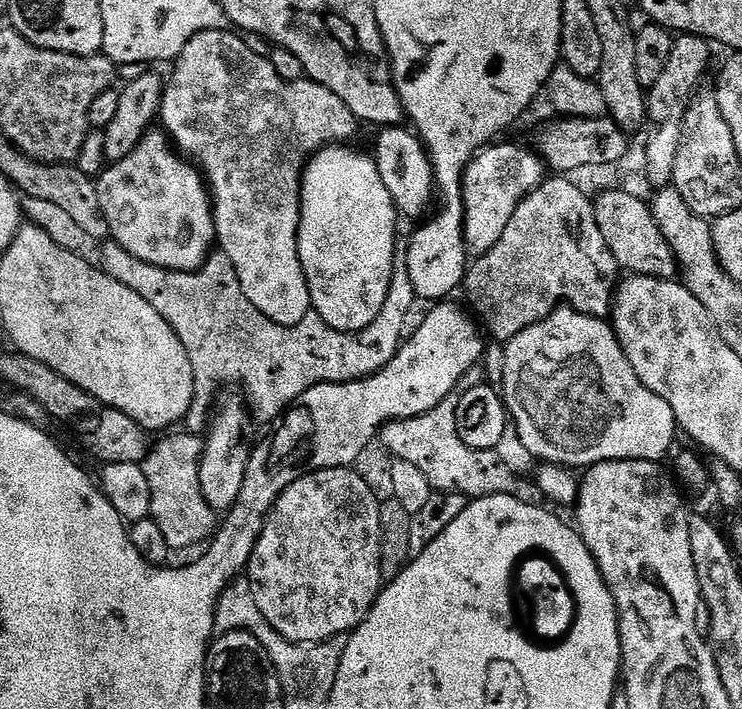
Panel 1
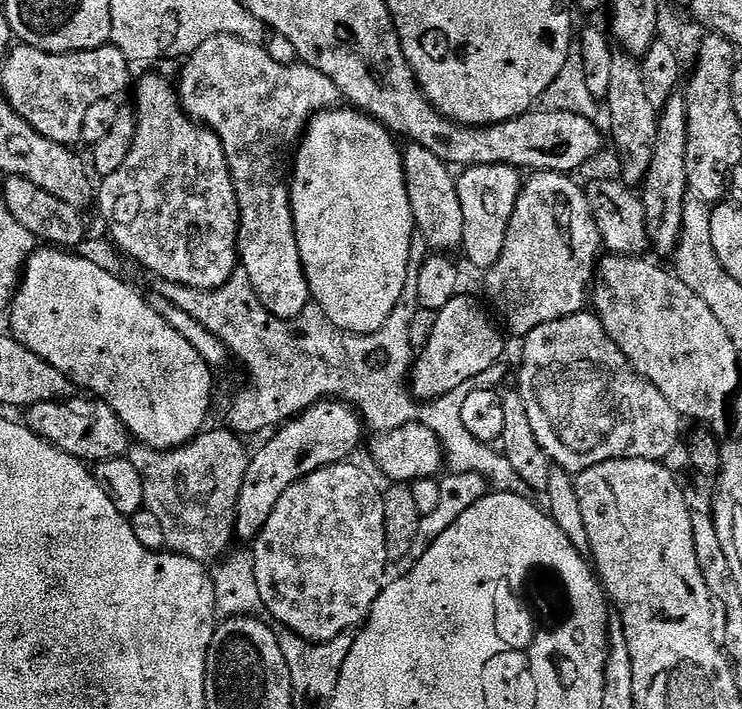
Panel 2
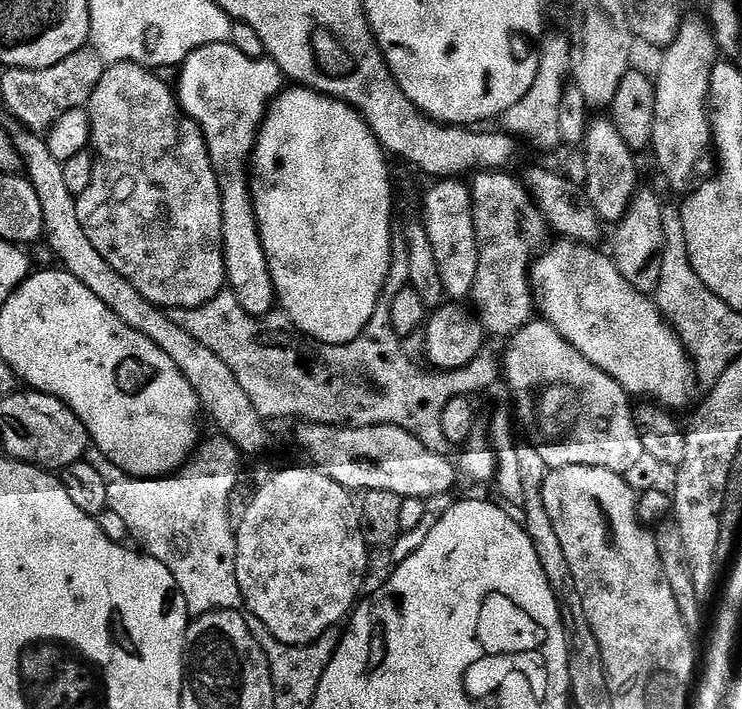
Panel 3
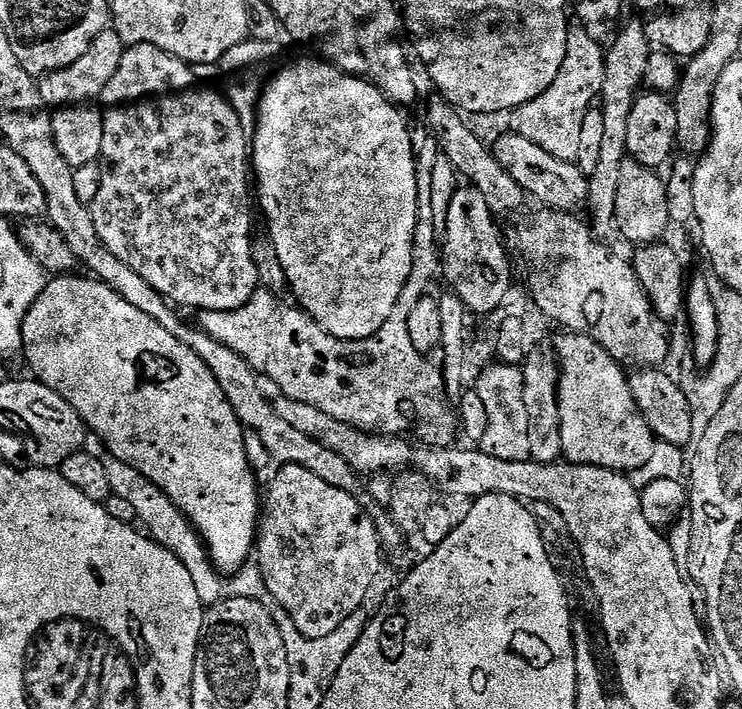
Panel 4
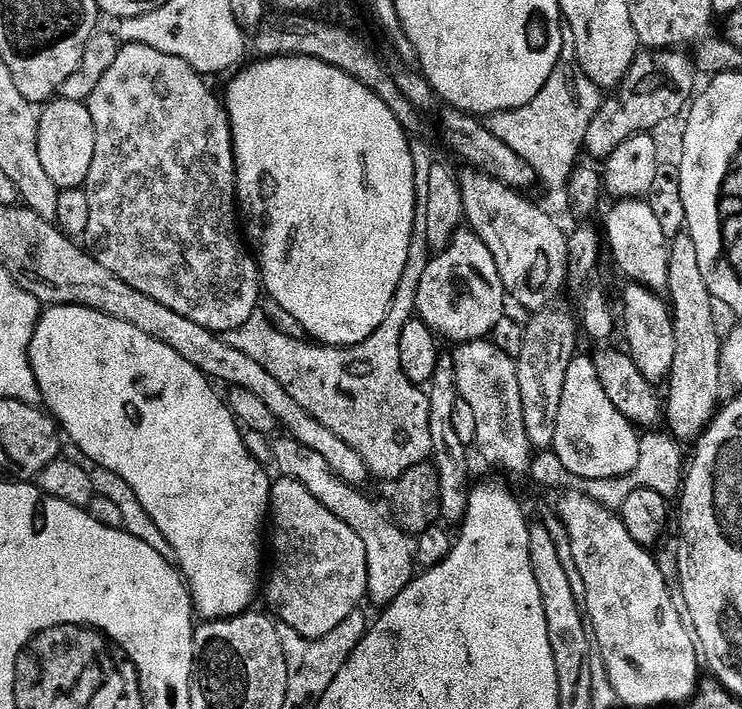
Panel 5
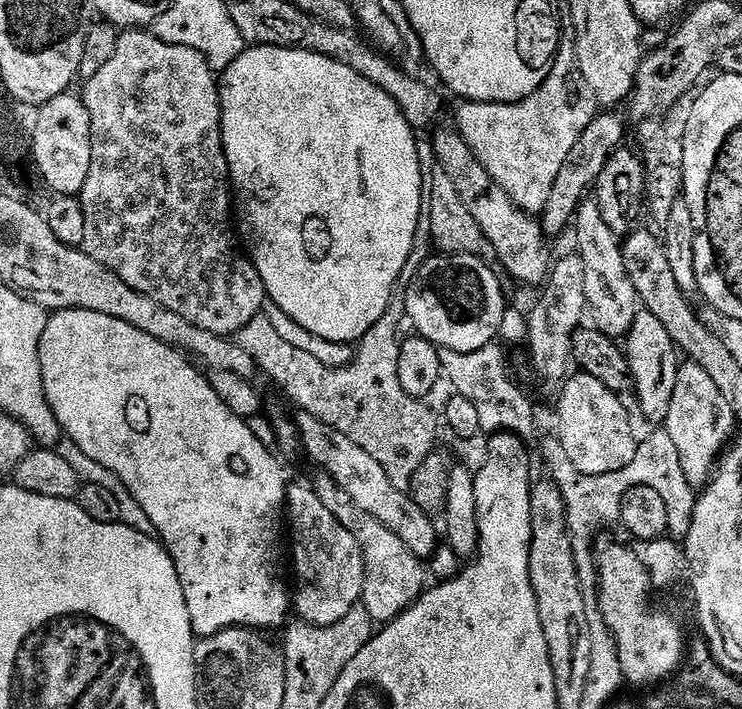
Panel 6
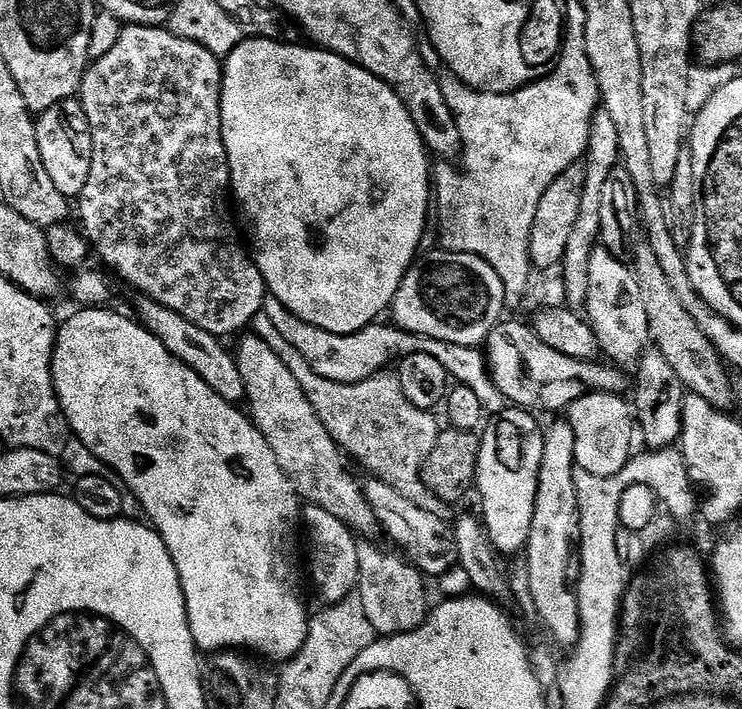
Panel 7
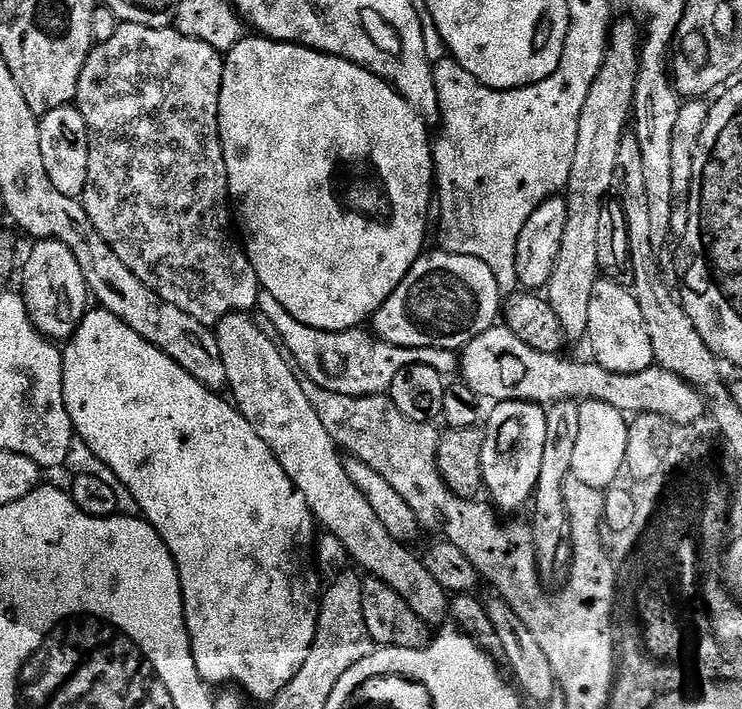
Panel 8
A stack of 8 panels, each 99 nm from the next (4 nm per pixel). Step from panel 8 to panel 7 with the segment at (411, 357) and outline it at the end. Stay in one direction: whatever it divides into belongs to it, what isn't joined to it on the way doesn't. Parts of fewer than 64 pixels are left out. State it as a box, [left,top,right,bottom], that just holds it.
[262,294,505,414]

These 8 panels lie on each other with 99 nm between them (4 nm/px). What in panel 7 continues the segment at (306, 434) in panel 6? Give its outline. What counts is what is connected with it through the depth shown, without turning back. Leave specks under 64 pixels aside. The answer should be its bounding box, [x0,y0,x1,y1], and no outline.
[362,478,459,578]

